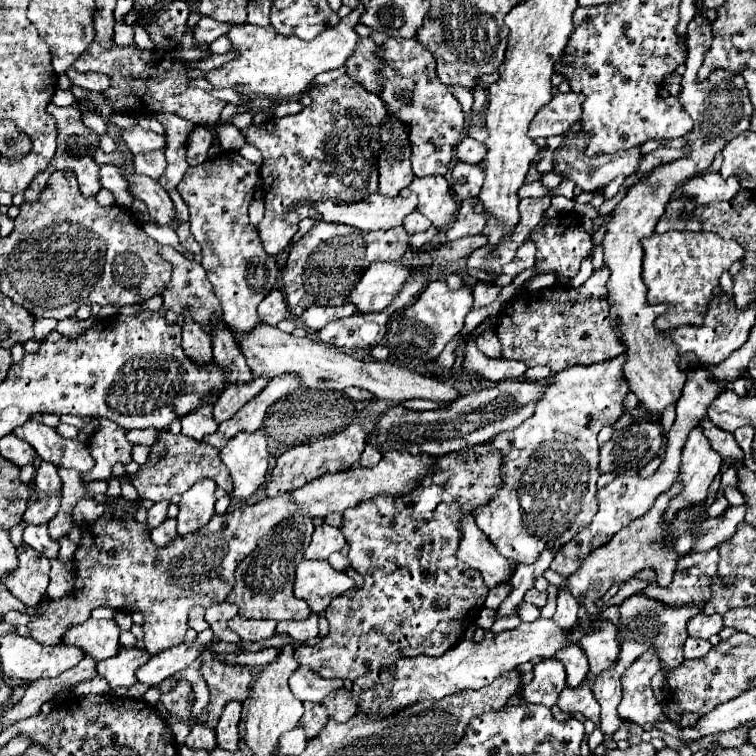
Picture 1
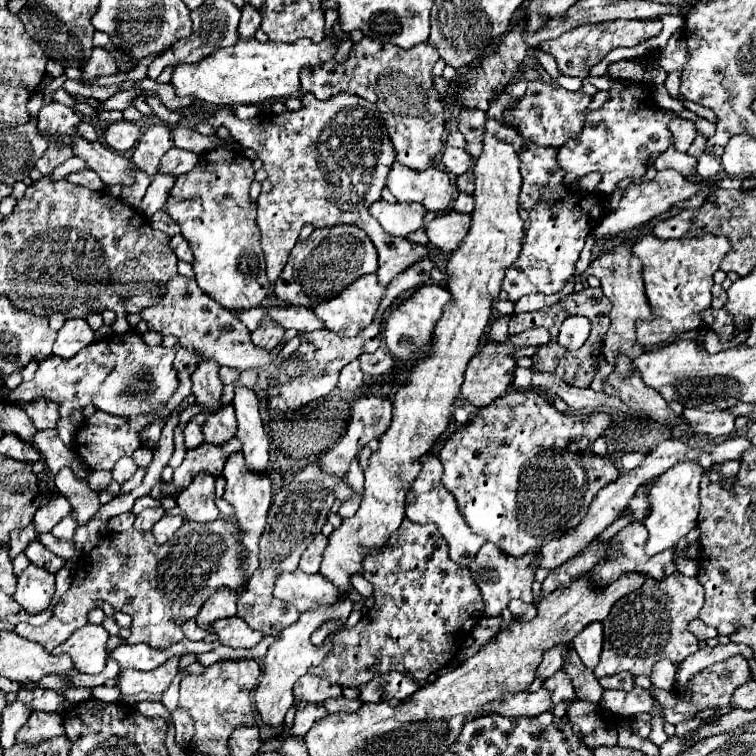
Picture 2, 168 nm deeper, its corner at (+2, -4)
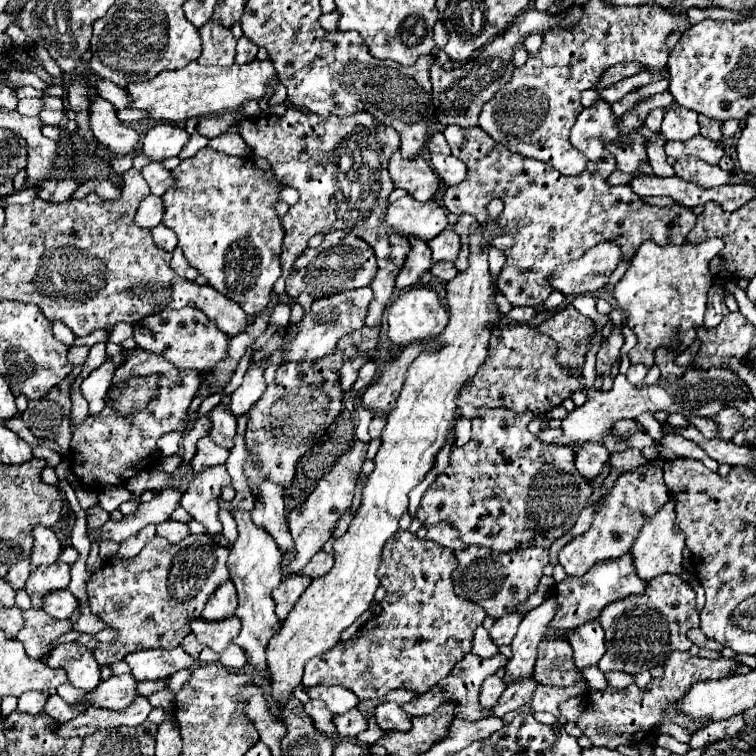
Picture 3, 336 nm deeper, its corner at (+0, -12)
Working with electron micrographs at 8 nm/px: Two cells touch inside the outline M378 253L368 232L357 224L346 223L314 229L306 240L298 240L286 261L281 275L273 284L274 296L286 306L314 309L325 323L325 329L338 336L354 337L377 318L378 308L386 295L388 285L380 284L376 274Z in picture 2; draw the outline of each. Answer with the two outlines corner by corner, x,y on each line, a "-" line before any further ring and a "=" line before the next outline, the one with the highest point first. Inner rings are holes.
346,223
336,226
314,229
306,240
298,240
286,261
281,275
273,284
274,296
286,306
298,306
314,309
317,304
328,302
340,295
361,276
376,273
378,269
378,253
369,239
368,232
357,224
=
376,273
361,276
340,295
334,296
332,300
317,304
314,307
315,315
325,323
325,329
336,332
338,336
354,337
369,326
373,319
377,318
378,308
386,295
388,285
380,284

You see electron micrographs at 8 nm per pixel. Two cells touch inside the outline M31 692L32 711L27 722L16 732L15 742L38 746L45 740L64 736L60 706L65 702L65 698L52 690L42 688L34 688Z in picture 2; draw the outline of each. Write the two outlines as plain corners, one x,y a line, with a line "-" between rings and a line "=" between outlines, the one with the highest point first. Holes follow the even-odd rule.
34,688
31,692
33,694
31,709
33,711
61,712
60,706
65,702
65,698
61,694
42,688
=
32,710
31,714
16,732
15,742
38,746
45,740
64,736
65,729
62,729
62,713
44,712

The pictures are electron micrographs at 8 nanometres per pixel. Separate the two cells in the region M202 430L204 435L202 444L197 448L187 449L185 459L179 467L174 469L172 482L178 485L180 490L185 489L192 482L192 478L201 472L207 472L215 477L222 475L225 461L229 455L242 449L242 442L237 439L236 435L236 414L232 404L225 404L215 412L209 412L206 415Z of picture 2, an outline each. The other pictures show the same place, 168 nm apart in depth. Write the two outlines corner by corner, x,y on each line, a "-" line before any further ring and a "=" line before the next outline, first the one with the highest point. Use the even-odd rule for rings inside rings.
225,404
215,412
206,415
203,423
204,442
209,444
227,444
236,436
237,422
232,404
=
237,435
227,444
222,445
203,441
197,448
187,449
185,459
179,467
174,469
172,482
182,490
192,482
196,474
201,472
207,472
215,477
220,476
229,455
240,449
242,449
242,442
237,439

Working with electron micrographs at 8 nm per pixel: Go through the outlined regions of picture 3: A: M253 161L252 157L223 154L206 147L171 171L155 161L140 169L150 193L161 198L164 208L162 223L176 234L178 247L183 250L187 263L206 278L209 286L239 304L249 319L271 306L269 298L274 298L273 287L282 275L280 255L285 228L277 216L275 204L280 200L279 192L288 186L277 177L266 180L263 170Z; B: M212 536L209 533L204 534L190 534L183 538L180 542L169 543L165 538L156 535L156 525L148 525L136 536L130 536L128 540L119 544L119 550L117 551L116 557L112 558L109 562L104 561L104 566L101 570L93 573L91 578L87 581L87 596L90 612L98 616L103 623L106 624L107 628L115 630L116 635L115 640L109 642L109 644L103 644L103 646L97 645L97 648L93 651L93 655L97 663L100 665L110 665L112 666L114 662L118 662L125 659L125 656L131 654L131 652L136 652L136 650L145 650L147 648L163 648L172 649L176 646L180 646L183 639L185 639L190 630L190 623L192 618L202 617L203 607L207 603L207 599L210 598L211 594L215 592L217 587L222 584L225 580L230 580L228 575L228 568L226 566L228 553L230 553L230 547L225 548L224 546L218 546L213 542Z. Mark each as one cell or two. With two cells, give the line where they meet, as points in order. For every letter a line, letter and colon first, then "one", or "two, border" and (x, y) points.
A: two, border (170, 171), (169, 175), (172, 182), (160, 196)
B: two, border (156, 535), (149, 539), (132, 557), (124, 560), (116, 557)

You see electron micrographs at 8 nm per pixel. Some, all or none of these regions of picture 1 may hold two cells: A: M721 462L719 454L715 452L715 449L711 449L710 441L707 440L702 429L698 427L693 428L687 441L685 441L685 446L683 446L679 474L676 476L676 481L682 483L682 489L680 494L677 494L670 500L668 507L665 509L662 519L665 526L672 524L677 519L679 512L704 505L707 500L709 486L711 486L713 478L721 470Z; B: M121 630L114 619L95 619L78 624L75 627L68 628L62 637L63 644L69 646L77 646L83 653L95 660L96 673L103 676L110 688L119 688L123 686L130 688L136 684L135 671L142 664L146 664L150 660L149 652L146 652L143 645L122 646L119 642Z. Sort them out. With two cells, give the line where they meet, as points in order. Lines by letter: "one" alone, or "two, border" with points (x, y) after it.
A: one
B: two, border (120, 645), (114, 655), (95, 662)

